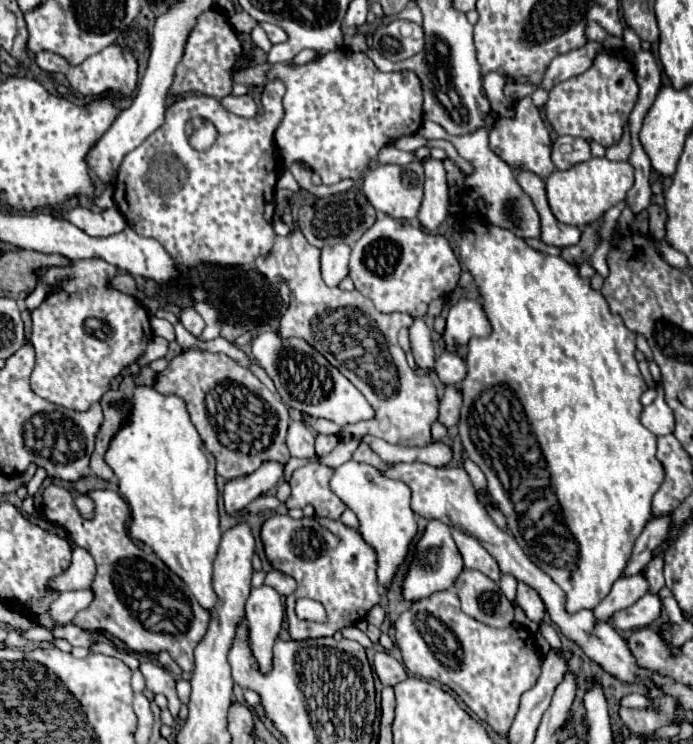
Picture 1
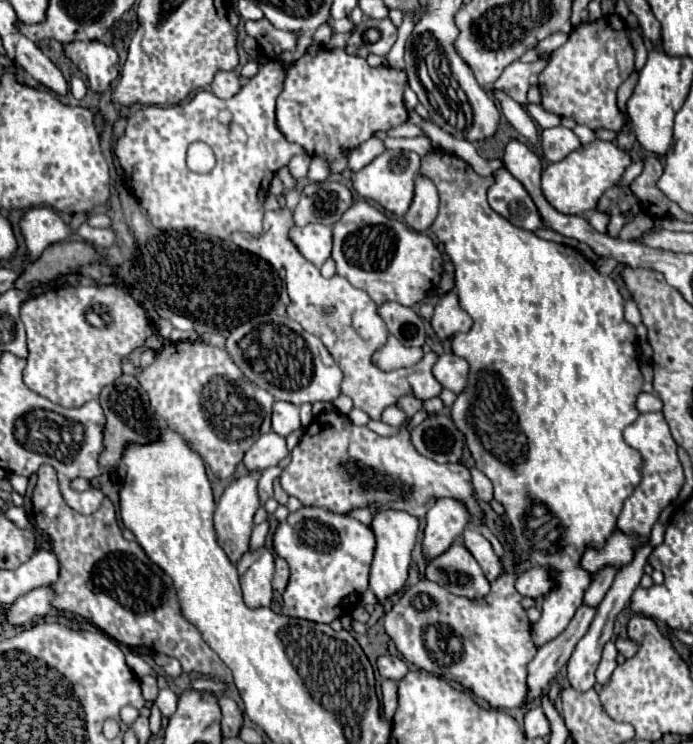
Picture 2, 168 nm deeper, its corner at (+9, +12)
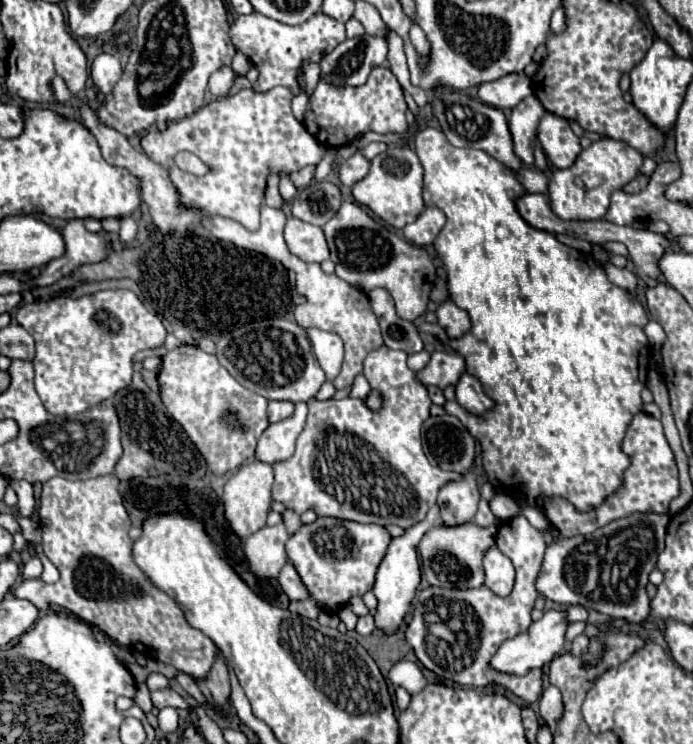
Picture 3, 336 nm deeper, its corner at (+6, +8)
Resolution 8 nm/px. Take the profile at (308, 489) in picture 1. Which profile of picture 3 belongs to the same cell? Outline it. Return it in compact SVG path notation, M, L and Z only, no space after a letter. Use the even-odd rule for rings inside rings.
M381 346L371 350L365 358L365 378L371 388L381 394L381 410L371 410L365 404L365 398L343 398L343 400L309 400L309 416L303 432L297 438L295 454L289 460L273 464L275 482L273 482L273 500L283 502L289 510L303 514L313 510L317 516L333 516L341 520L369 522L369 524L397 524L409 528L423 520L427 508L437 500L437 492L443 484L459 480L459 472L445 472L431 466L423 448L419 430L421 424L429 418L429 393L417 380L417 374L407 366L407 354L403 350L391 350Z

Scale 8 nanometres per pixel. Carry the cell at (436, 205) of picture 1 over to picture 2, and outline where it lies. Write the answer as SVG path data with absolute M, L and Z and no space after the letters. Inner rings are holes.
M416 174L414 200L404 216L406 224L416 232L426 232L438 214L438 188L424 174Z

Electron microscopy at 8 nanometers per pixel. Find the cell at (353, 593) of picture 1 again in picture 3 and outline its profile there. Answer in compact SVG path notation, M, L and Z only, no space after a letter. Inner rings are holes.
M317 518L309 526L301 526L287 542L287 556L299 572L303 584L307 586L311 598L305 602L291 602L289 610L299 616L317 618L319 612L335 610L343 606L351 596L363 596L373 588L377 566L381 564L391 534L385 526L377 524L359 524L339 518Z

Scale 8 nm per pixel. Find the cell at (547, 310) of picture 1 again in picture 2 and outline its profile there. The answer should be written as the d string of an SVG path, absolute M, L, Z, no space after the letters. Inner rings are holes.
M440 150L430 152L428 156L422 156L422 168L420 172L434 180L438 192L440 192L440 212L432 224L432 232L442 240L446 254L452 258L456 266L456 292L460 298L460 306L472 316L474 324L470 332L466 334L456 334L452 338L452 352L460 358L464 358L470 364L468 372L468 382L462 394L458 394L456 402L452 404L452 420L456 428L464 434L466 446L476 460L476 466L490 478L494 484L494 500L500 502L506 510L506 518L510 524L510 530L514 534L514 540L520 544L522 554L536 566L544 566L552 574L552 590L544 598L542 606L542 618L532 626L532 640L536 646L542 646L544 642L556 638L572 620L576 608L584 600L584 592L594 580L594 574L590 574L586 568L582 568L580 560L582 554L588 548L600 550L608 536L616 530L616 520L620 516L620 508L624 506L624 500L636 490L636 484L640 484L640 464L644 464L640 452L636 452L632 446L624 442L624 428L628 424L634 424L640 416L640 412L634 408L634 400L638 392L642 390L642 374L638 368L638 350L636 350L636 328L630 326L624 320L624 298L618 292L616 282L610 276L598 274L594 264L580 256L576 248L562 246L556 242L548 242L538 238L534 232L516 228L510 224L506 218L498 216L488 200L486 200L486 190L492 184L492 178L480 178L468 162L454 154L446 154Z

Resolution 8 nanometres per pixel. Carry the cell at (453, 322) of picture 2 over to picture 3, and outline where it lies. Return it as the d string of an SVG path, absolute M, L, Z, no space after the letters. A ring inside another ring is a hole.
M451 300L439 304L439 308L437 308L437 324L445 330L445 334L451 340L461 338L463 334L467 334L471 330L471 318L467 316L467 312L463 308L459 308Z

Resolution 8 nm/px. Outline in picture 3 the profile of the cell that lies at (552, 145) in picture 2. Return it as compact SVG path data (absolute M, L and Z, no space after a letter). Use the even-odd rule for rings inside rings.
M547 112L541 118L537 138L539 138L549 162L557 168L569 168L575 162L577 154L581 152L579 138L569 128L569 122L551 112Z

